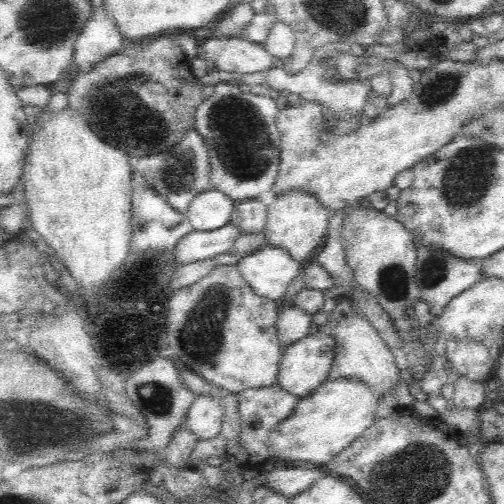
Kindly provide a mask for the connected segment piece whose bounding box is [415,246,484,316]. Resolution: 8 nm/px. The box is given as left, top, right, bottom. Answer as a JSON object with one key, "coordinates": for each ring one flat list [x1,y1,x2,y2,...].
{"coordinates":[[418,246,415,281,420,287,420,298,426,302,433,316,439,315,444,307,463,290,468,290,478,279,484,277,476,261,452,256,445,250]]}

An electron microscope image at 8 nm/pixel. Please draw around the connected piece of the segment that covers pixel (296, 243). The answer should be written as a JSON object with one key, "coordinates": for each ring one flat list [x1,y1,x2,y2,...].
{"coordinates":[[296,190,284,193,267,206,267,221,262,235,268,245,283,248,294,260,302,262,320,246,319,242,324,242,333,212,307,192]]}

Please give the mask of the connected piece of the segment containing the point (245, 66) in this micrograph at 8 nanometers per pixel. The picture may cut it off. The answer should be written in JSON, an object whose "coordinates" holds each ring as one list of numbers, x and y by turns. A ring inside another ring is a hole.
{"coordinates":[[214,32,200,43,200,53,212,66,224,72,265,72,274,68,272,55,244,38,223,37],[216,34,216,36,214,36]]}

